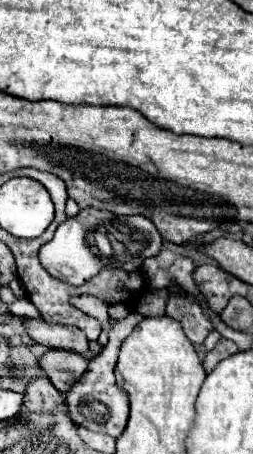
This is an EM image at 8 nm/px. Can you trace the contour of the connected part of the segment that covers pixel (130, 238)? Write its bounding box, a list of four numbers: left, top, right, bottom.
[40,209,162,285]

